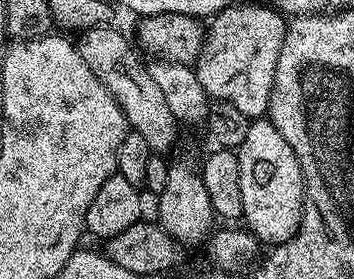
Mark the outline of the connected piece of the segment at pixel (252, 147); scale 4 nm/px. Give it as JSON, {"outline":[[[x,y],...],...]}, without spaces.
{"outline":[[[259,117],[251,122],[248,137],[244,137],[236,154],[240,165],[240,197],[244,197],[242,219],[245,226],[257,237],[259,244],[286,243],[300,229],[304,202],[302,170],[296,153],[292,153],[292,145],[280,137],[269,118]]]}

